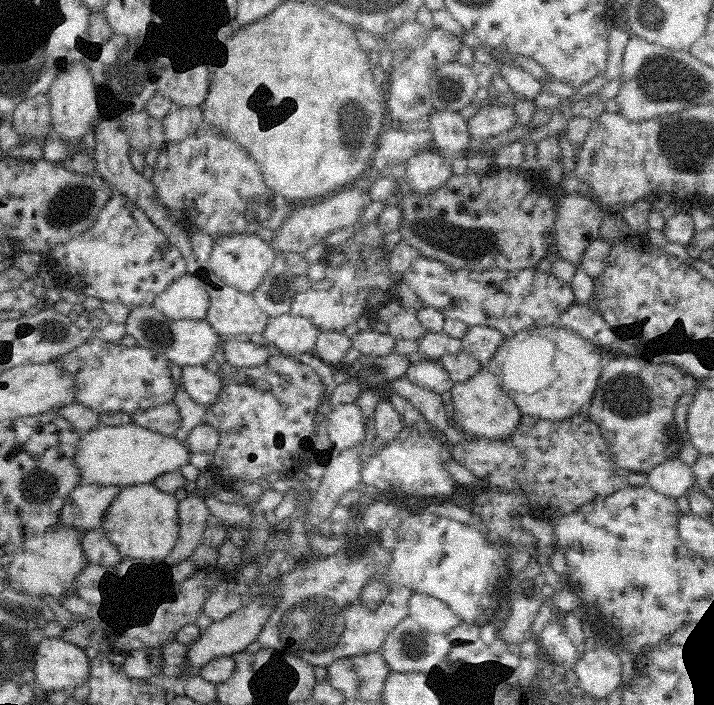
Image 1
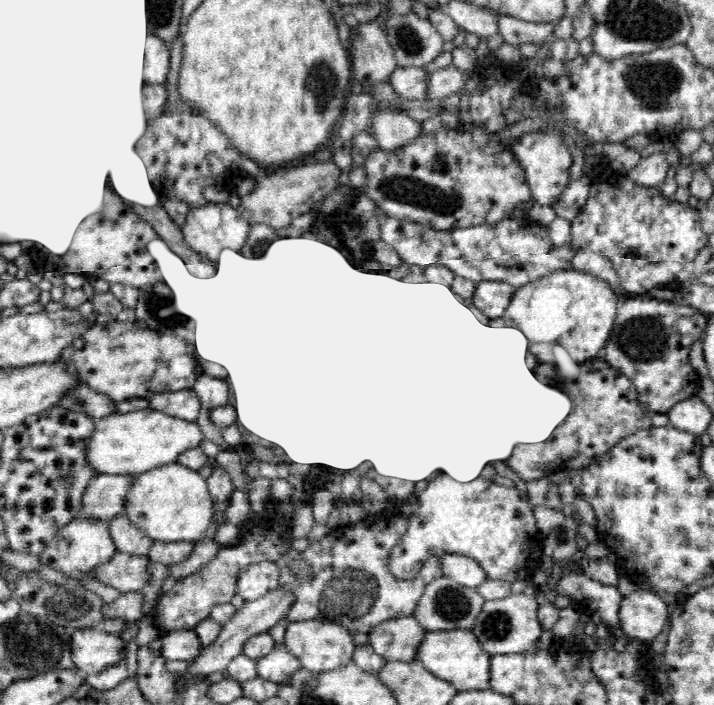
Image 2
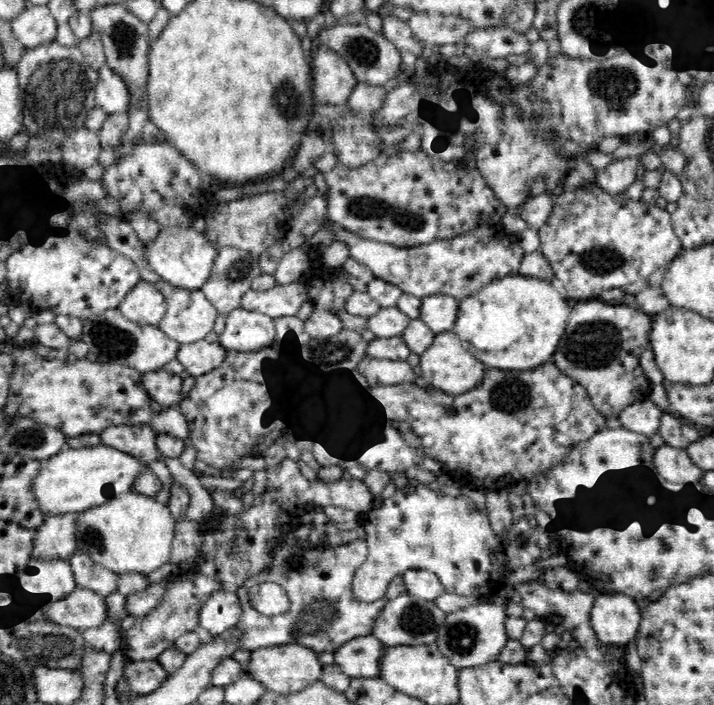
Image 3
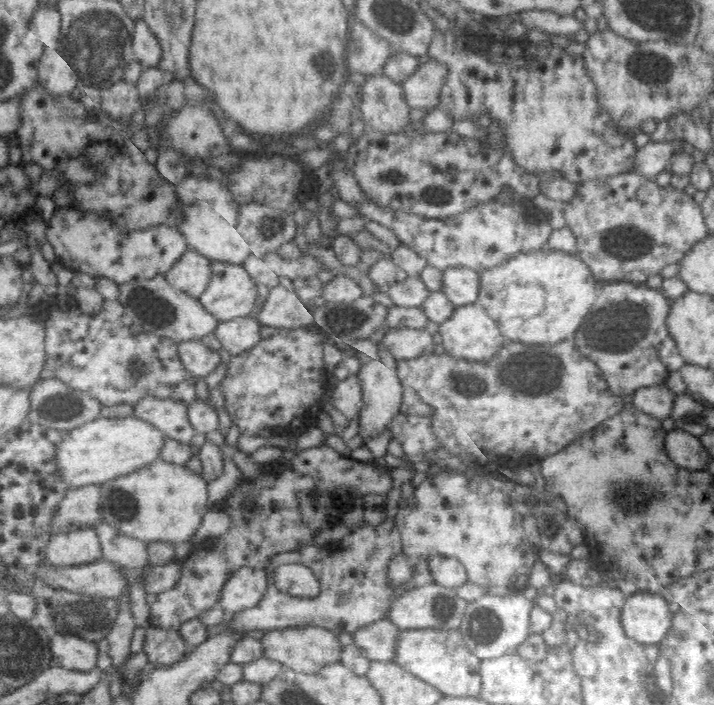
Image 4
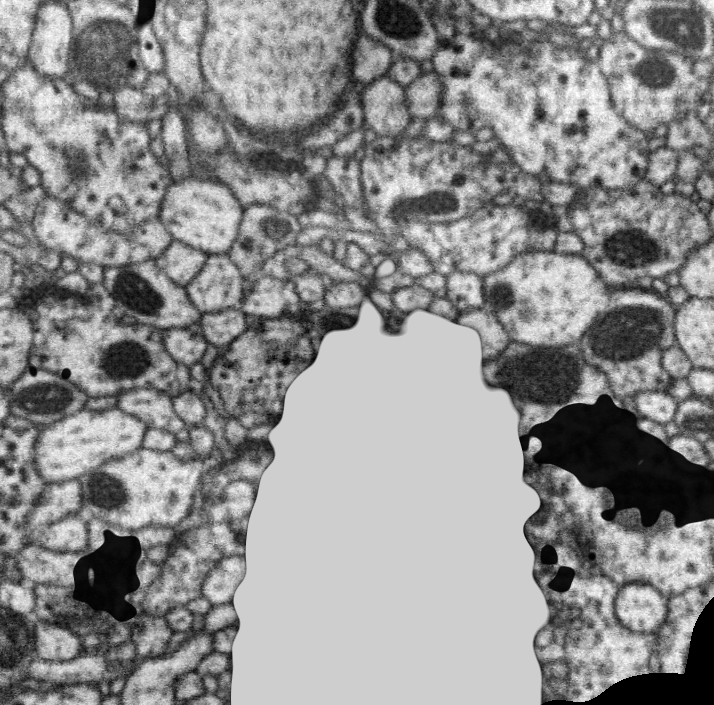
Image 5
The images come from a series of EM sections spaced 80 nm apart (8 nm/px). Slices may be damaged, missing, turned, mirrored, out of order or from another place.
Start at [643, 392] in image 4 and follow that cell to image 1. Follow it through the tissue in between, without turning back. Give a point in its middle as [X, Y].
[672, 478]

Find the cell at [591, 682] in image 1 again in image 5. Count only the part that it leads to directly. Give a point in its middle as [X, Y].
[639, 607]

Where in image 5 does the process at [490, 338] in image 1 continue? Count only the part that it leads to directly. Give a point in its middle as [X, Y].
[465, 291]

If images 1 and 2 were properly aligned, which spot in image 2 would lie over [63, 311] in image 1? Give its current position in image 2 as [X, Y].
[77, 303]

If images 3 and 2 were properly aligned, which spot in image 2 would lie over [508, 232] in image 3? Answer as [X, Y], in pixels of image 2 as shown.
[534, 220]

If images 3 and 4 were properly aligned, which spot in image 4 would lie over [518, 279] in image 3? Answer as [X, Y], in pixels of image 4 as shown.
[547, 259]

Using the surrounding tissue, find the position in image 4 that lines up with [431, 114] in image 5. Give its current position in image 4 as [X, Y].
[422, 106]

